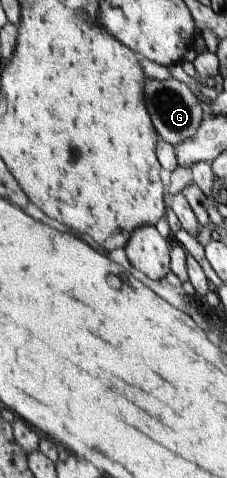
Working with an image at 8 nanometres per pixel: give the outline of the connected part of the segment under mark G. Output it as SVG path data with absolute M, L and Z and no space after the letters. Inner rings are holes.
M174 77L163 81L146 78L144 81L144 104L150 114L152 124L160 138L172 146L182 144L184 140L190 140L196 136L204 120L199 101L185 83Z

